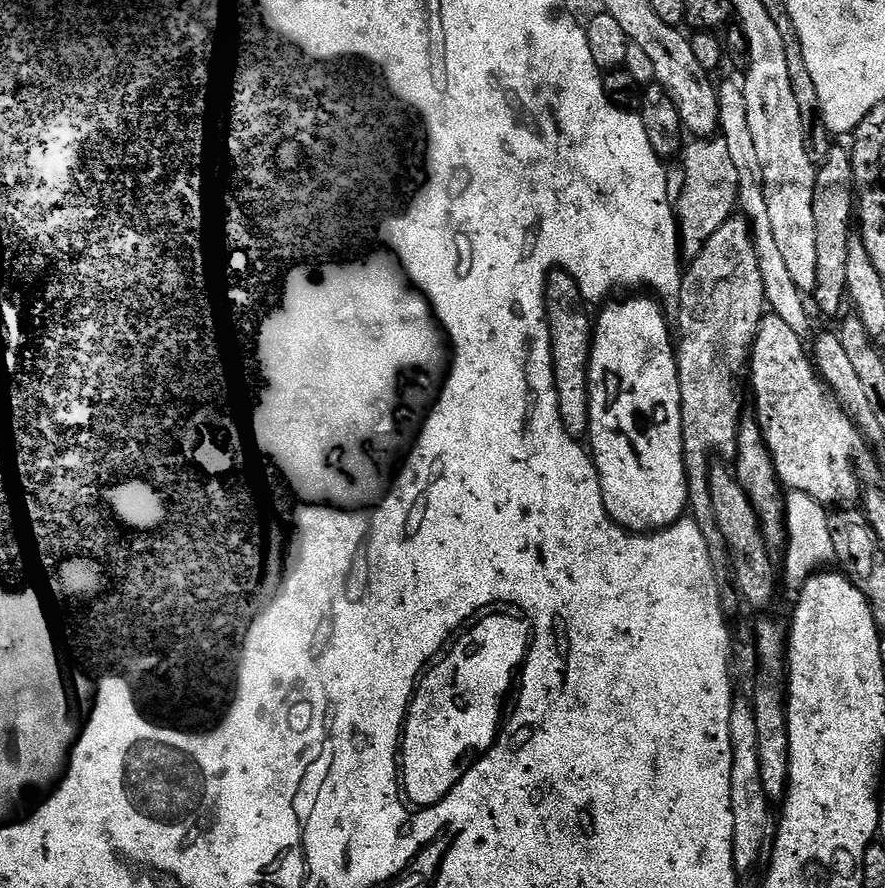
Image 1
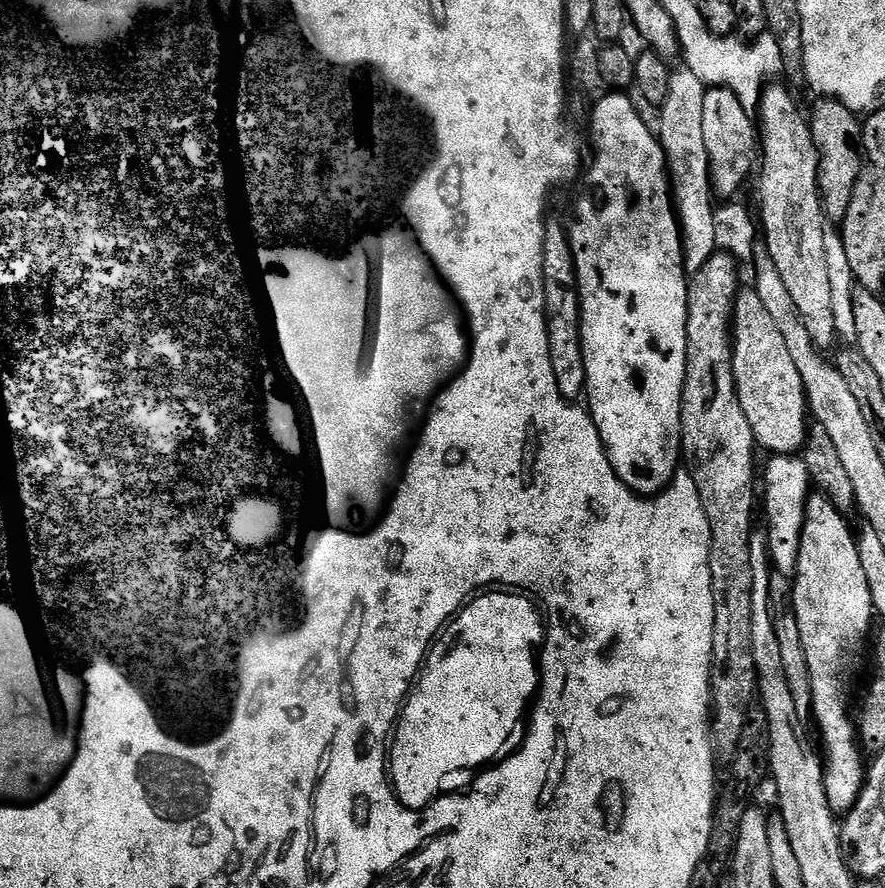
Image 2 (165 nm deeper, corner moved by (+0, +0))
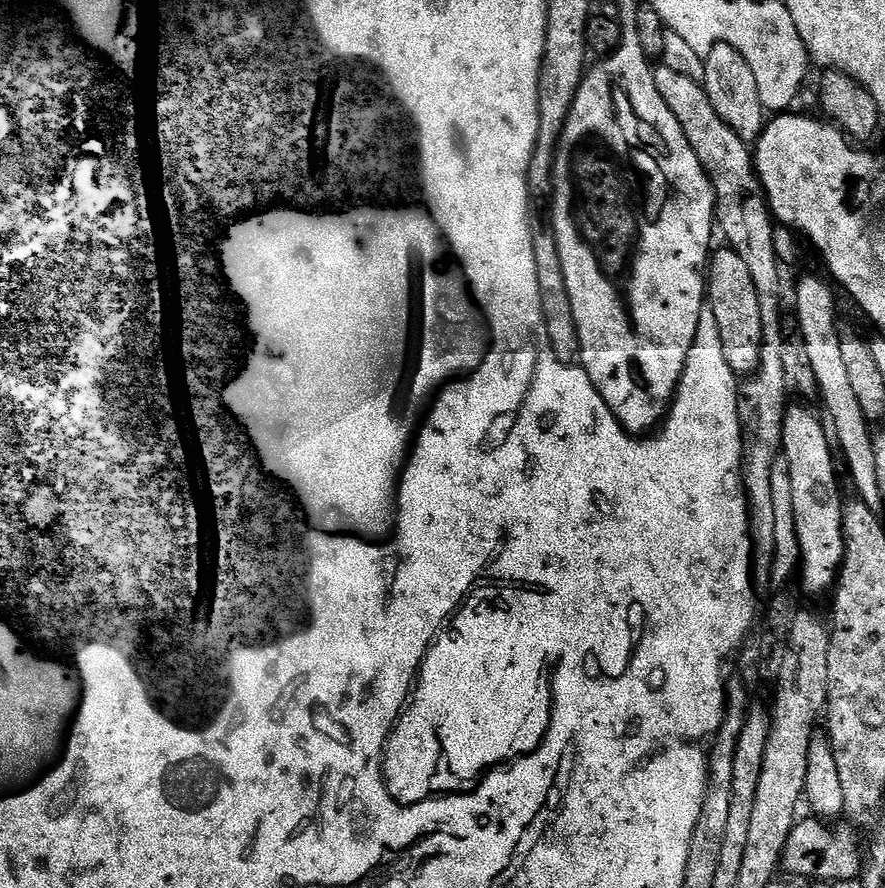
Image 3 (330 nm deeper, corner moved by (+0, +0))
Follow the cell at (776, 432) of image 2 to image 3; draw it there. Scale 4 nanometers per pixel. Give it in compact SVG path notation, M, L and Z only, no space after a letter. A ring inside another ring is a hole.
M727 246L718 248L711 253L706 269L706 307L712 311L718 322L718 334L722 337L722 354L726 354L726 362L730 362L732 371L737 374L751 374L755 372L760 361L762 342L757 291L750 279L750 270L743 264L742 258L738 258L734 249Z

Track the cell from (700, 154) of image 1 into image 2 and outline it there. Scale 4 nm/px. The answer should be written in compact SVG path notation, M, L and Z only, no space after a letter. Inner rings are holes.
M719 86L707 89L703 105L703 139L709 156L712 191L717 197L732 198L736 191L744 184L750 172L750 157L758 148L758 130L753 117L742 108L736 95L728 88Z

